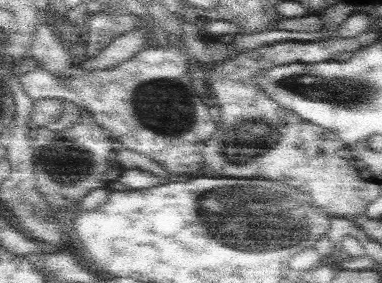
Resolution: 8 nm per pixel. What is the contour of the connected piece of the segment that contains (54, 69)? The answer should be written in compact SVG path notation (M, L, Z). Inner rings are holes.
M49 23L37 25L33 33L33 49L29 53L31 59L37 59L41 63L41 69L47 69L47 73L57 77L65 75L73 59L73 55L69 55L69 51L63 49L61 39Z

